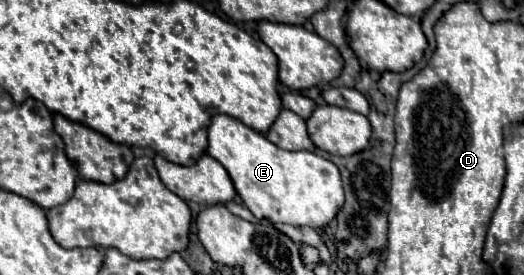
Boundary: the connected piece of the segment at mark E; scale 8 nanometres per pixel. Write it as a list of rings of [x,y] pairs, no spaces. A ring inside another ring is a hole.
[[[229,115],[213,117],[209,125],[207,153],[227,169],[245,207],[257,219],[323,229],[337,217],[345,203],[339,169],[329,159],[311,151],[279,149],[265,135]]]

